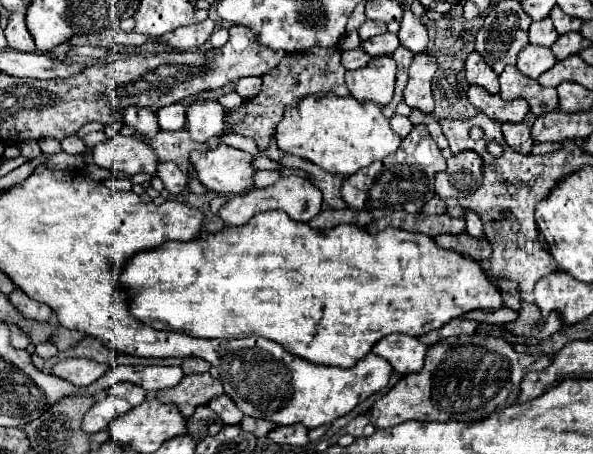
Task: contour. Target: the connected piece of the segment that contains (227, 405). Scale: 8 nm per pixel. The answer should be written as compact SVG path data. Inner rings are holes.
M227 394L217 396L217 398L211 400L207 406L221 416L223 424L239 424L239 420L243 418L243 412L239 412L239 408L235 406L235 402L233 402Z

